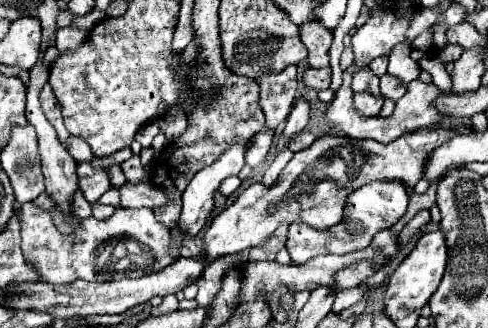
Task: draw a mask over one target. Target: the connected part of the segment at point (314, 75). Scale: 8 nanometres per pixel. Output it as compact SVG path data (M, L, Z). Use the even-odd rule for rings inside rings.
M307 68L303 82L315 90L327 90L331 84L331 68L321 68L321 70Z

